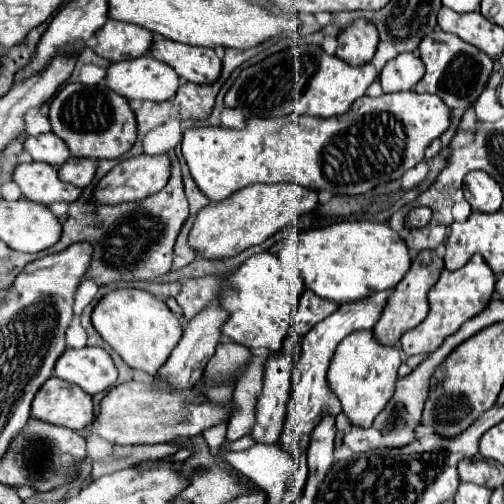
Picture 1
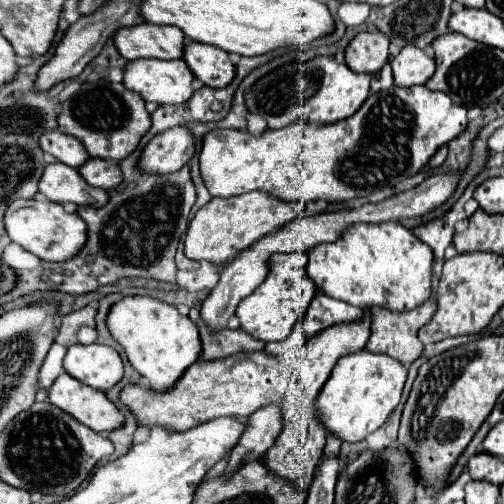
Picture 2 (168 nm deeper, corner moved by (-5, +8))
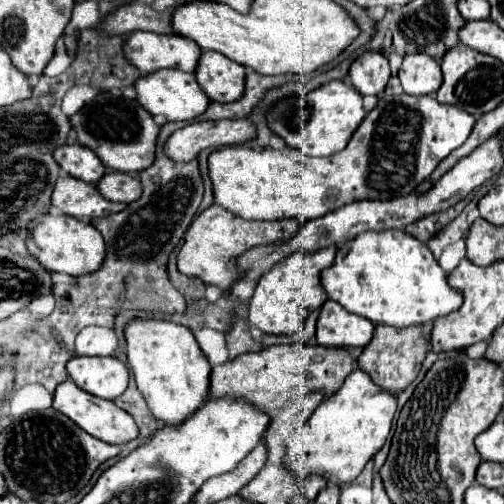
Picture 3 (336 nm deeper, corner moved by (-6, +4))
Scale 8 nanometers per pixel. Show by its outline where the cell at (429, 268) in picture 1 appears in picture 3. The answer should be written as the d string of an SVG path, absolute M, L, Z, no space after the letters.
M378 324L374 328L374 340L364 348L364 352L358 358L358 366L364 372L370 372L372 380L380 384L382 388L398 394L402 392L416 376L422 366L422 360L428 354L428 340L424 336L424 326L418 328L390 328Z

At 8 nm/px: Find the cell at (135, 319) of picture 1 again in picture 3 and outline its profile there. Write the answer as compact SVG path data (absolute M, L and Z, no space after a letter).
M132 318L130 324L126 324L124 338L128 346L128 366L134 372L138 390L146 398L148 408L156 418L162 418L166 424L180 424L206 402L212 366L198 348L190 328L172 320Z

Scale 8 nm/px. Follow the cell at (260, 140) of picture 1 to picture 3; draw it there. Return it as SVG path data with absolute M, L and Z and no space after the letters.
M382 96L372 112L366 114L354 138L346 144L342 152L324 158L312 158L298 148L286 146L284 150L264 148L252 150L246 146L224 146L214 150L208 158L208 170L214 190L214 202L230 208L230 212L246 218L246 220L282 220L282 218L304 218L314 220L328 212L334 212L350 202L358 200L386 200L396 196L406 196L420 182L424 182L434 168L446 158L452 150L456 150L474 128L474 116L454 108L452 104L440 104L434 96Z

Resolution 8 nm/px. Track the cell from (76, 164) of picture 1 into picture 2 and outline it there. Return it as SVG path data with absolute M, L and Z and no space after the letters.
M91 158L91 160L87 160L87 164L83 164L79 168L79 172L91 186L103 188L103 190L113 190L123 182L119 162L115 162L115 160Z

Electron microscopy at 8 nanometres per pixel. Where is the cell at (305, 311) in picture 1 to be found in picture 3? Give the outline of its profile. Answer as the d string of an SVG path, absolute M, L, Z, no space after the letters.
M326 300L316 322L316 344L324 346L366 346L372 340L374 324L350 314L338 302Z

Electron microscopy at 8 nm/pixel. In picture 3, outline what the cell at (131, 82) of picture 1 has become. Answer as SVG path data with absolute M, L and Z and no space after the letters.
M162 68L158 72L140 76L134 84L136 94L138 94L138 102L152 114L158 116L162 114L166 120L194 120L196 116L200 116L208 104L210 98L202 92L202 88L198 86L194 74L190 72L182 72L180 68Z

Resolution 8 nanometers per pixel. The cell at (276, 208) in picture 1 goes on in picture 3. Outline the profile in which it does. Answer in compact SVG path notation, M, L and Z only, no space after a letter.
M212 204L206 208L188 228L184 236L184 246L178 254L178 270L186 276L196 276L202 282L214 284L222 288L224 292L230 290L230 284L238 276L236 258L252 246L258 244L270 244L278 240L286 240L288 236L294 236L294 232L300 228L302 220L286 218L286 220L242 220L240 216L234 216L230 210Z

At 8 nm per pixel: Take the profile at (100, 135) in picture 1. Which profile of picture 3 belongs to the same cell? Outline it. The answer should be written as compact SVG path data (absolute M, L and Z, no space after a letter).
M98 92L92 102L70 116L70 124L78 132L78 142L90 148L108 170L136 174L154 162L154 148L160 126L136 100L124 98L116 92Z

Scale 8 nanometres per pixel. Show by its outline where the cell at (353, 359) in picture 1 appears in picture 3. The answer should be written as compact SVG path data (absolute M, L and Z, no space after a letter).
M354 368L354 372L346 376L346 384L342 384L334 396L320 402L302 432L296 436L296 444L286 446L286 468L290 468L300 480L308 478L312 472L318 472L328 480L338 478L340 484L354 480L364 464L384 446L396 414L396 404L398 396L394 396L394 392L378 388L378 384L370 380L370 374Z

